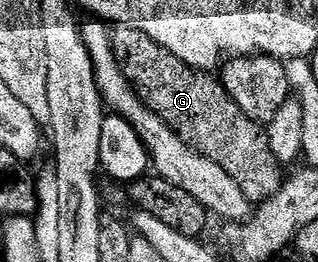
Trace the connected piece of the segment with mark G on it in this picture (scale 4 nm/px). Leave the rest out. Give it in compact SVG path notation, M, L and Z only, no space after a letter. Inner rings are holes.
M124 24L118 25L112 31L111 44L115 47L115 54L119 57L123 73L138 92L139 99L151 111L157 113L178 136L183 137L192 148L196 148L205 158L217 162L217 166L224 168L239 183L243 193L251 201L265 201L273 194L277 194L277 190L281 190L285 172L282 172L284 169L281 163L271 152L268 129L260 121L249 118L243 113L241 106L237 106L237 102L231 100L227 87L223 85L218 75L202 72L200 68L181 62L181 58L177 58L169 50L153 42L153 38L141 34L141 30L133 30Z

